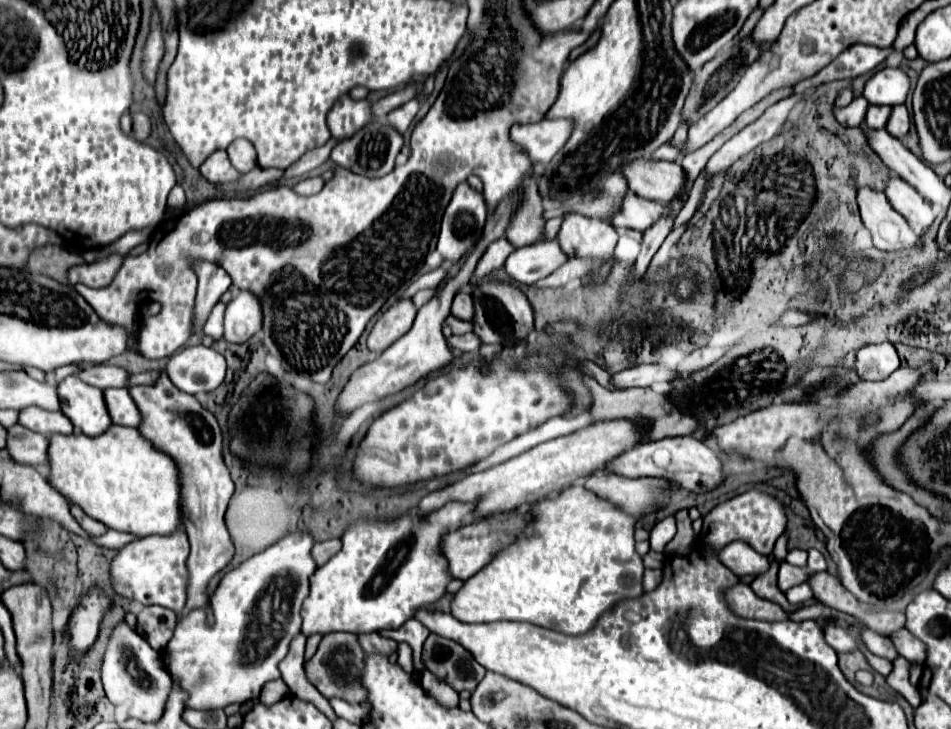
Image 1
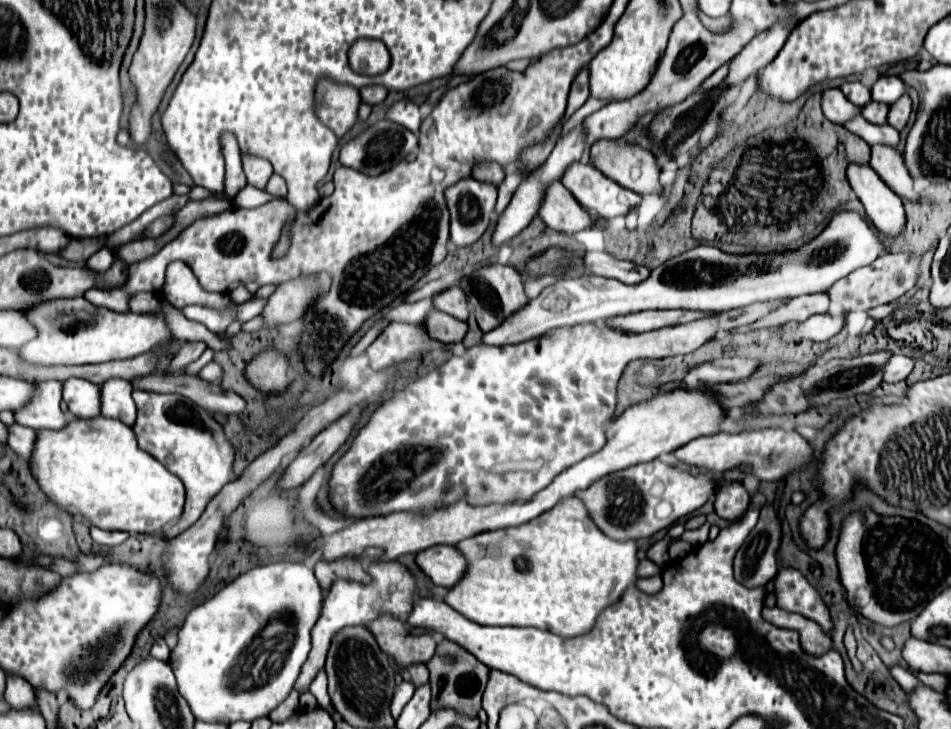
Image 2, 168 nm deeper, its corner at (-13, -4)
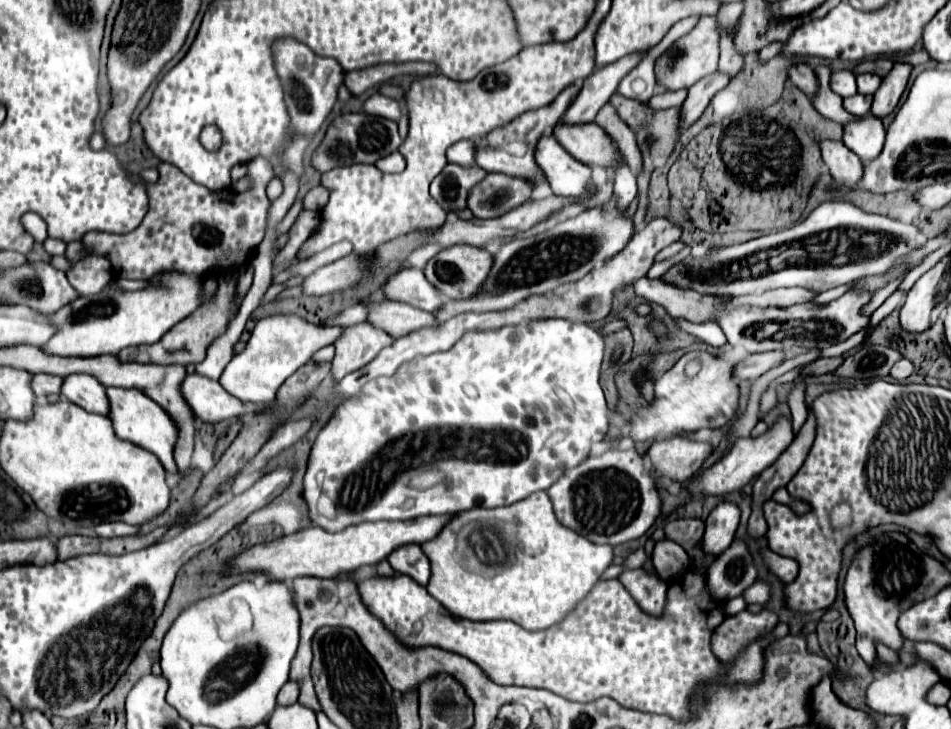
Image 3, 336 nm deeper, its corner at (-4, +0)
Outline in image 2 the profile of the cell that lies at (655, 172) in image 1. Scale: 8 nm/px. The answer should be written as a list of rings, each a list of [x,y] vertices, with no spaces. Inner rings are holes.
[[[624,138],[616,140],[598,140],[590,146],[592,166],[598,168],[604,176],[618,182],[620,186],[636,192],[636,194],[660,194],[662,186],[658,182],[660,168],[656,166],[656,158],[638,144],[630,144]]]

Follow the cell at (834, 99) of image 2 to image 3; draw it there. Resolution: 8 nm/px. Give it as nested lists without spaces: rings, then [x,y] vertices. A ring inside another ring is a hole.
[[[805,64],[791,68],[791,70],[789,70],[789,76],[791,76],[791,80],[793,80],[809,98],[813,98],[813,96],[819,92],[817,74],[815,74],[811,68],[807,68]]]

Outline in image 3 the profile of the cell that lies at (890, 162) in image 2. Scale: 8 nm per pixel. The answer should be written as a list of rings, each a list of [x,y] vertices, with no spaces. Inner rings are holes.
[[[865,116],[863,120],[847,124],[843,142],[861,160],[877,158],[885,144],[885,130],[883,130],[881,120],[873,116]]]

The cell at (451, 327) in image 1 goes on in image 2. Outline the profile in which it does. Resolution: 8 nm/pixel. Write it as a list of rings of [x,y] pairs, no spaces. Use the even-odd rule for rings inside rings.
[[[432,310],[424,322],[426,326],[426,332],[432,340],[438,340],[438,342],[462,342],[462,338],[466,336],[466,330],[468,330],[468,324],[462,322],[462,320],[456,320],[454,316],[448,316],[448,314],[442,314],[438,310]]]

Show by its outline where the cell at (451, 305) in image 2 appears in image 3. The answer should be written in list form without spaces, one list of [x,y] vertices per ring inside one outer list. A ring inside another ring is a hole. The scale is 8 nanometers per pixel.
[[[405,268],[405,270],[393,274],[383,290],[385,290],[387,298],[411,304],[415,308],[421,308],[421,310],[427,310],[433,314],[443,308],[437,288],[433,288],[433,284],[429,284],[423,270],[419,270],[419,268]]]

